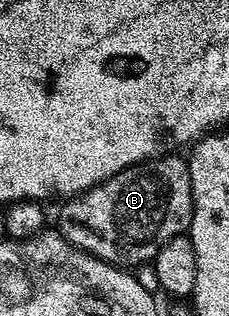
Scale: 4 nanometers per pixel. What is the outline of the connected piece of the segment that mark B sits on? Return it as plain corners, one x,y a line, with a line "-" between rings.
165,153
155,159
146,159
133,167
115,173
107,181
95,185
90,191
64,200
61,212
57,215
56,230
73,247
112,263
122,269
136,269
143,263
150,262
157,256
159,249
171,237
184,235
189,230
189,222
193,216
193,194
191,193
191,177
187,163
177,153

